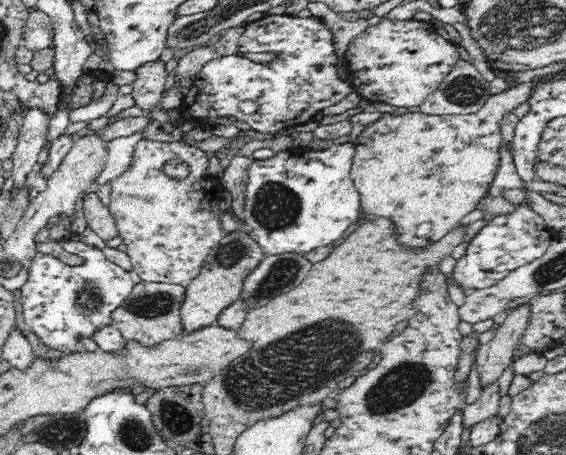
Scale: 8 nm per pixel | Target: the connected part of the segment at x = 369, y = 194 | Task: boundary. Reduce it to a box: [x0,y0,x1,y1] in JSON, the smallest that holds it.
[351,80,545,248]

